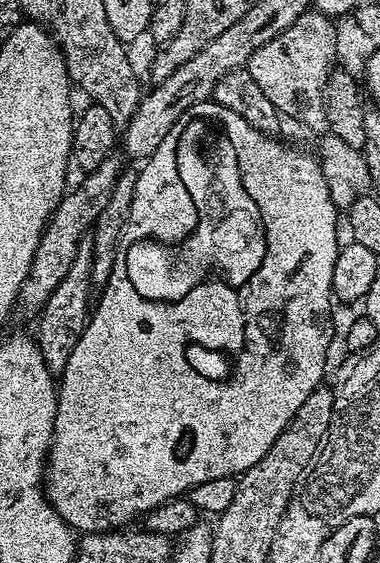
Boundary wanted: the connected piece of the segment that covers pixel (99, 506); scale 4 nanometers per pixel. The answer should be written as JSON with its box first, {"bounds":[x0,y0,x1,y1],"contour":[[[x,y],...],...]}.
{"bounds":[42,99,338,534],"contour":[[[209,99],[187,109],[178,123],[166,131],[166,139],[158,143],[152,156],[143,162],[144,170],[141,168],[136,178],[130,215],[144,219],[144,227],[142,235],[128,235],[128,255],[154,253],[158,255],[158,261],[166,261],[166,269],[158,269],[158,273],[120,273],[120,277],[166,275],[166,295],[160,297],[158,303],[150,303],[148,299],[148,321],[124,317],[122,297],[101,296],[91,310],[78,343],[74,343],[74,351],[70,351],[70,359],[66,359],[64,372],[58,377],[52,446],[48,449],[42,484],[48,501],[77,534],[106,533],[131,526],[135,517],[136,520],[143,518],[154,507],[165,505],[174,497],[185,496],[198,483],[245,473],[262,459],[262,455],[266,455],[266,451],[270,451],[274,439],[282,435],[286,423],[294,419],[294,411],[306,403],[310,391],[321,388],[323,381],[320,380],[328,365],[328,348],[332,345],[332,280],[338,210],[331,201],[326,179],[314,175],[318,169],[317,160],[278,140],[256,130],[234,111]]]}

